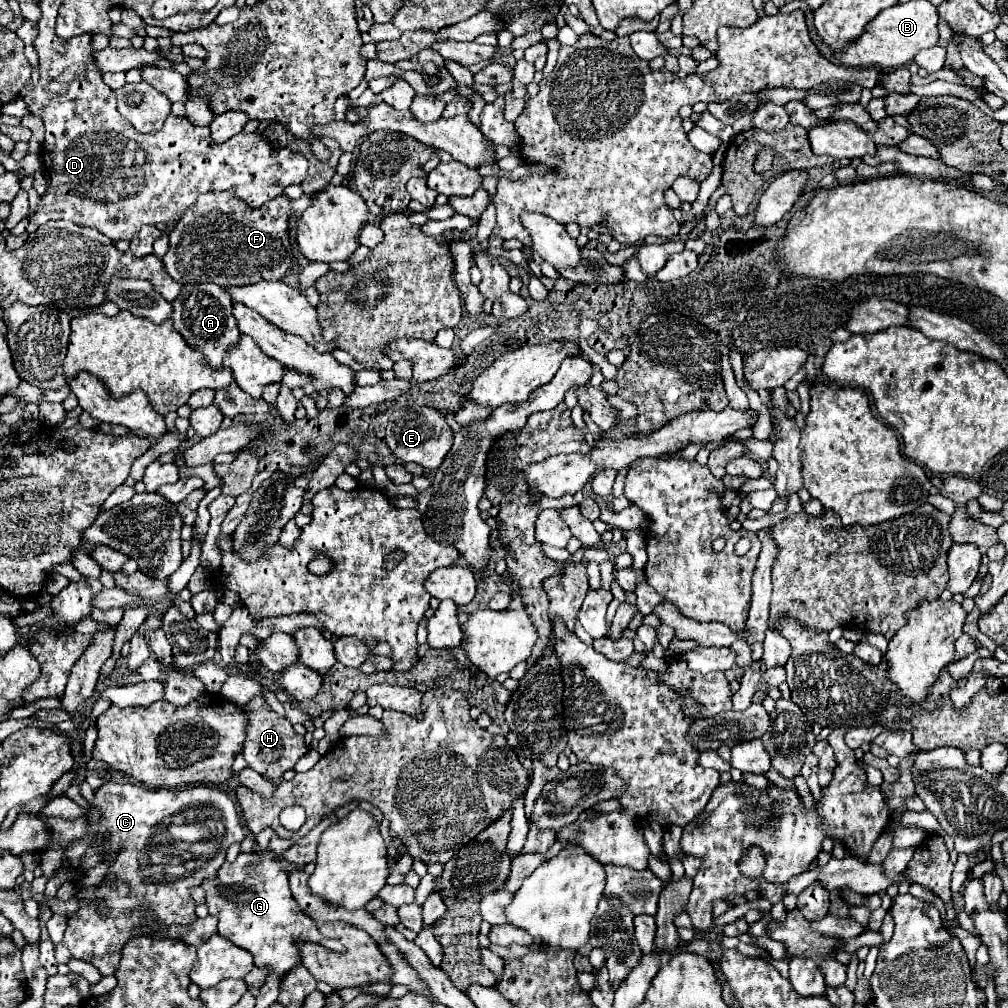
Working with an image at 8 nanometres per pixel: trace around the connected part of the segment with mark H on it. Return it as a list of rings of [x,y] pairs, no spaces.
[[[257,696],[249,702],[249,714],[247,714],[247,740],[243,746],[243,756],[249,764],[249,768],[253,768],[255,772],[259,772],[261,776],[277,782],[281,780],[285,770],[291,770],[299,758],[303,758],[307,754],[307,746],[303,736],[299,736],[291,722],[287,718],[277,716],[265,702],[265,698]]]

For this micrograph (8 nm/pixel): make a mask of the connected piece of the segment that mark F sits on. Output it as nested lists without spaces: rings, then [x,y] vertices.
[[[211,192],[199,196],[199,200],[183,214],[183,218],[169,232],[169,252],[163,258],[165,270],[179,284],[213,282],[219,286],[245,286],[261,280],[283,280],[293,264],[293,250],[289,242],[289,218],[293,214],[291,200],[281,194],[267,202],[267,212],[243,204],[231,192]]]

